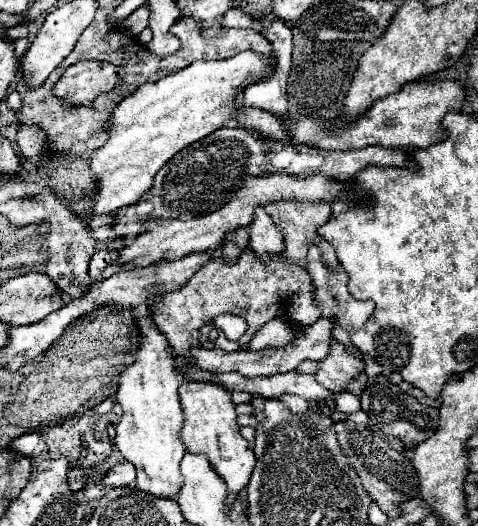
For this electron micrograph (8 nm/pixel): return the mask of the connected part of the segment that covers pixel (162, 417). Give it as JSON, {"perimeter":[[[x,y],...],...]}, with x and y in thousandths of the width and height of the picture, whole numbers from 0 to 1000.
{"perimeter":[[[314,599],[289,603],[285,614],[297,633],[297,652],[285,686],[255,709],[243,743],[243,759],[255,770],[259,789],[243,808],[238,846],[255,869],[285,888],[289,930],[326,945],[368,945],[368,933],[377,930],[377,873],[389,861],[389,850],[377,842],[372,827],[381,774],[368,743],[381,728],[381,717],[368,705],[368,686],[351,648],[318,618]]]}

